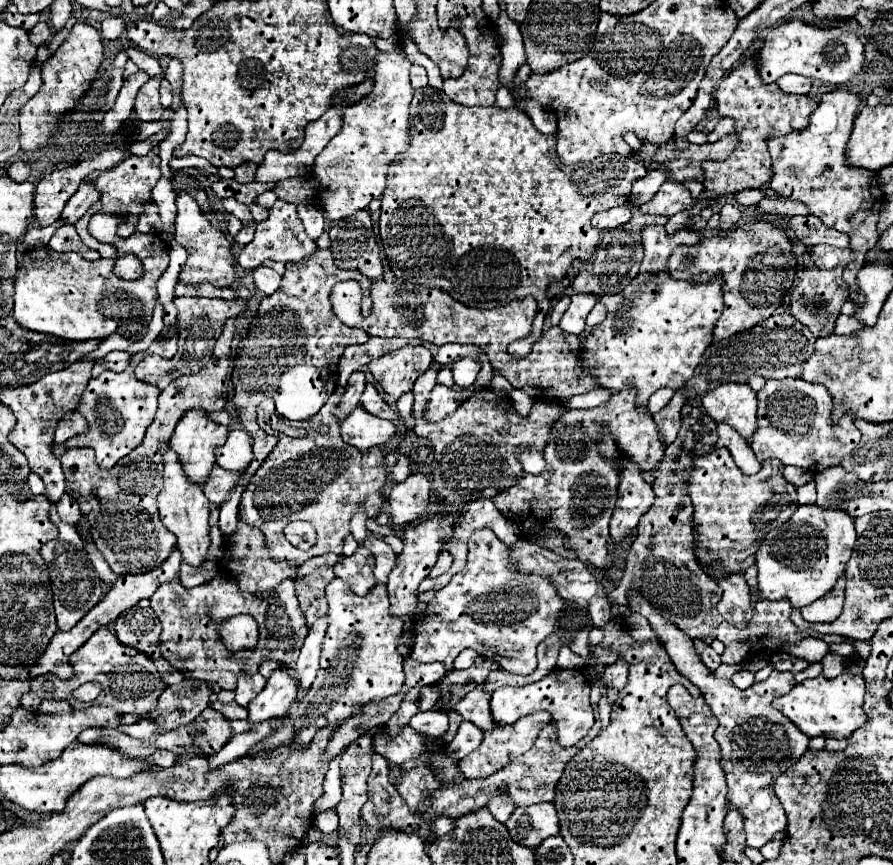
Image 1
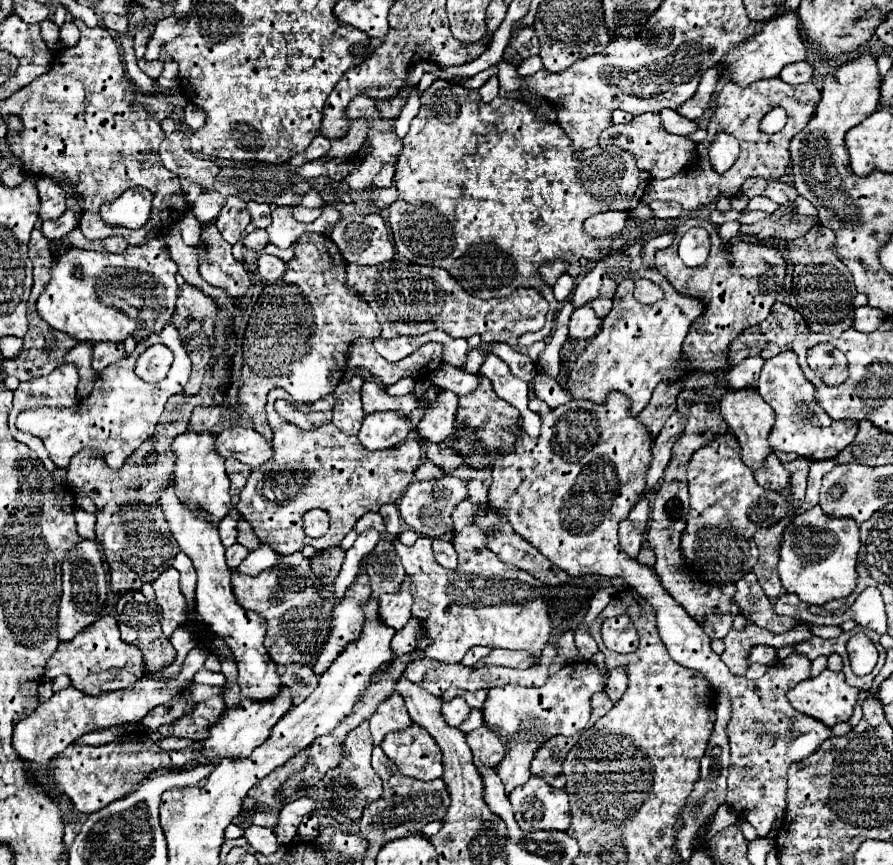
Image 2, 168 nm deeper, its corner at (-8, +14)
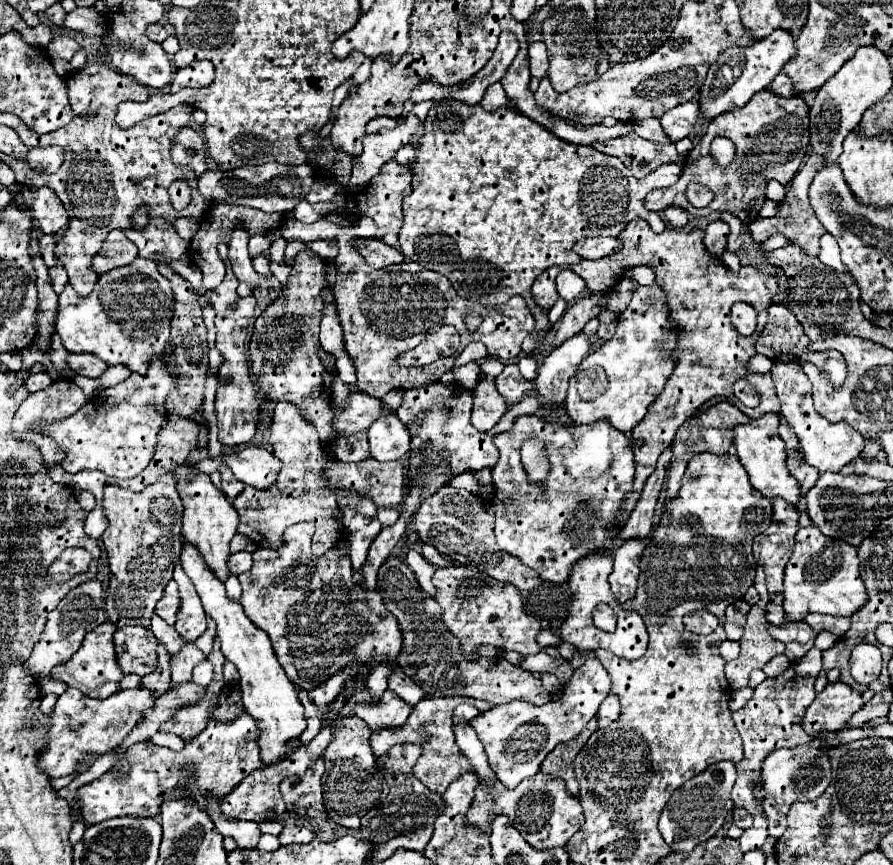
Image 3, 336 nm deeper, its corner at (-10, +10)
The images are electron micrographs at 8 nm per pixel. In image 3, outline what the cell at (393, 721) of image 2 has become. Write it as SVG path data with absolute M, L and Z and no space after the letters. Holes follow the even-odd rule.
M386 690L384 698L376 706L358 706L354 708L354 714L362 718L372 730L380 730L402 726L410 716L410 710L412 708L400 696L394 696L394 692Z

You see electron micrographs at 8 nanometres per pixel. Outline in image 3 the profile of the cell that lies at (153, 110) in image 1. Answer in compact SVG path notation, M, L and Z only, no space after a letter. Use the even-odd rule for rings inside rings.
M238 226L232 230L232 240L230 240L230 250L228 250L228 260L232 266L232 272L236 274L238 280L246 282L252 286L252 290L260 288L260 278L256 270L252 268L252 260L248 254L248 234L244 226Z

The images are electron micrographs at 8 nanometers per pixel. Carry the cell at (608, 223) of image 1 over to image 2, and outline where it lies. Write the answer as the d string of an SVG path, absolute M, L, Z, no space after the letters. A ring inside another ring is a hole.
M600 212L584 222L584 228L594 238L610 238L624 230L628 212Z

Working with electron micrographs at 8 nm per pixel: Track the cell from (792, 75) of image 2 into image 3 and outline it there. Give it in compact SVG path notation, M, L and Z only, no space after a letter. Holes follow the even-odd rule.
M780 72L780 74L774 78L774 82L770 84L770 90L772 90L774 94L782 96L782 98L788 98L788 96L792 96L792 82L790 82L790 78L788 78L786 74Z

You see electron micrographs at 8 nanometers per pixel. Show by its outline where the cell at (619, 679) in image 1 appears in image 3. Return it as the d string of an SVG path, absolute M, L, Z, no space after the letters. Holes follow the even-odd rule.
M610 694L610 696L602 702L602 706L600 706L598 714L596 714L598 726L600 726L600 728L606 728L606 726L608 726L610 722L614 722L618 716L620 716L620 704L618 704L618 698Z

